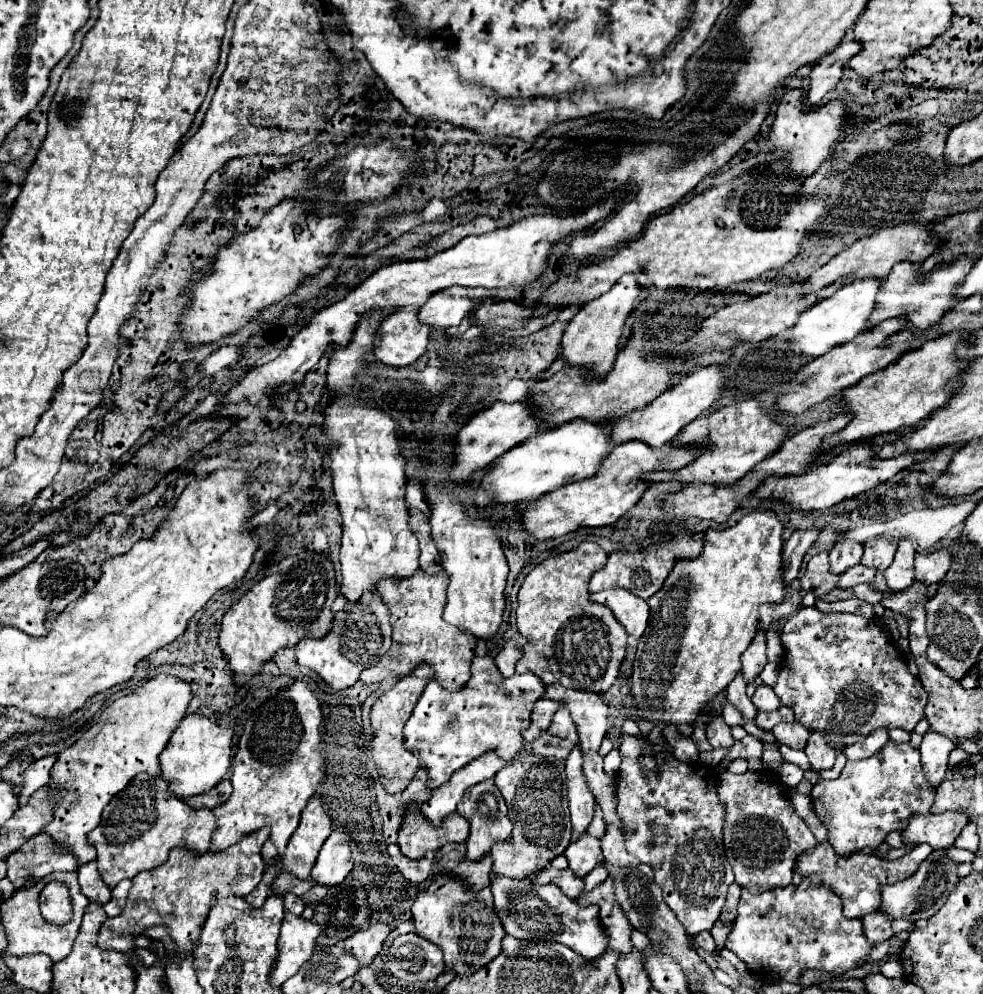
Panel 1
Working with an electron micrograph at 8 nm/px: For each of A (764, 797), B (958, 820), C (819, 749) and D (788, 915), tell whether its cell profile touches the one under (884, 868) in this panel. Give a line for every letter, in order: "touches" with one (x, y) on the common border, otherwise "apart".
A: touches (807, 849)
B: touches (926, 843)
C: apart
D: touches (835, 894)

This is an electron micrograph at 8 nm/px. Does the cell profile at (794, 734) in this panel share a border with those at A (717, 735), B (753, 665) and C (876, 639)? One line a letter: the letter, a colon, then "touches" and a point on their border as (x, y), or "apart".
A: apart
B: apart
C: touches (802, 724)

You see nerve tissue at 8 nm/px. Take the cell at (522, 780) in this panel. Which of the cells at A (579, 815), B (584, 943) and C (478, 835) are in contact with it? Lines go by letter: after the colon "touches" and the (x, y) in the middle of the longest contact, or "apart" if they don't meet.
A: touches (567, 799)
B: touches (516, 878)
C: touches (507, 814)

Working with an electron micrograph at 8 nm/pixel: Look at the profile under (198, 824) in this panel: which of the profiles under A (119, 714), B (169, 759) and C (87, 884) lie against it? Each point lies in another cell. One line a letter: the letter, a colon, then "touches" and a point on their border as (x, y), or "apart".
A: touches (108, 802)
B: touches (169, 789)
C: touches (100, 875)

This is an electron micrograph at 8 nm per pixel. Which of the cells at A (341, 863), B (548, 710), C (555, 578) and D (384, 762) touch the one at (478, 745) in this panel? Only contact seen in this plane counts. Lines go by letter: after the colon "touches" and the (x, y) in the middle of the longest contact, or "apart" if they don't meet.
A: apart
B: touches (529, 719)
C: touches (534, 673)
D: touches (406, 722)

